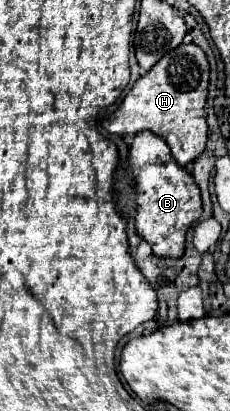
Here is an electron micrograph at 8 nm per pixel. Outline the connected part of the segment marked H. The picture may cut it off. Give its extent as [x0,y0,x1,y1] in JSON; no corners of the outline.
[108,43,210,167]

